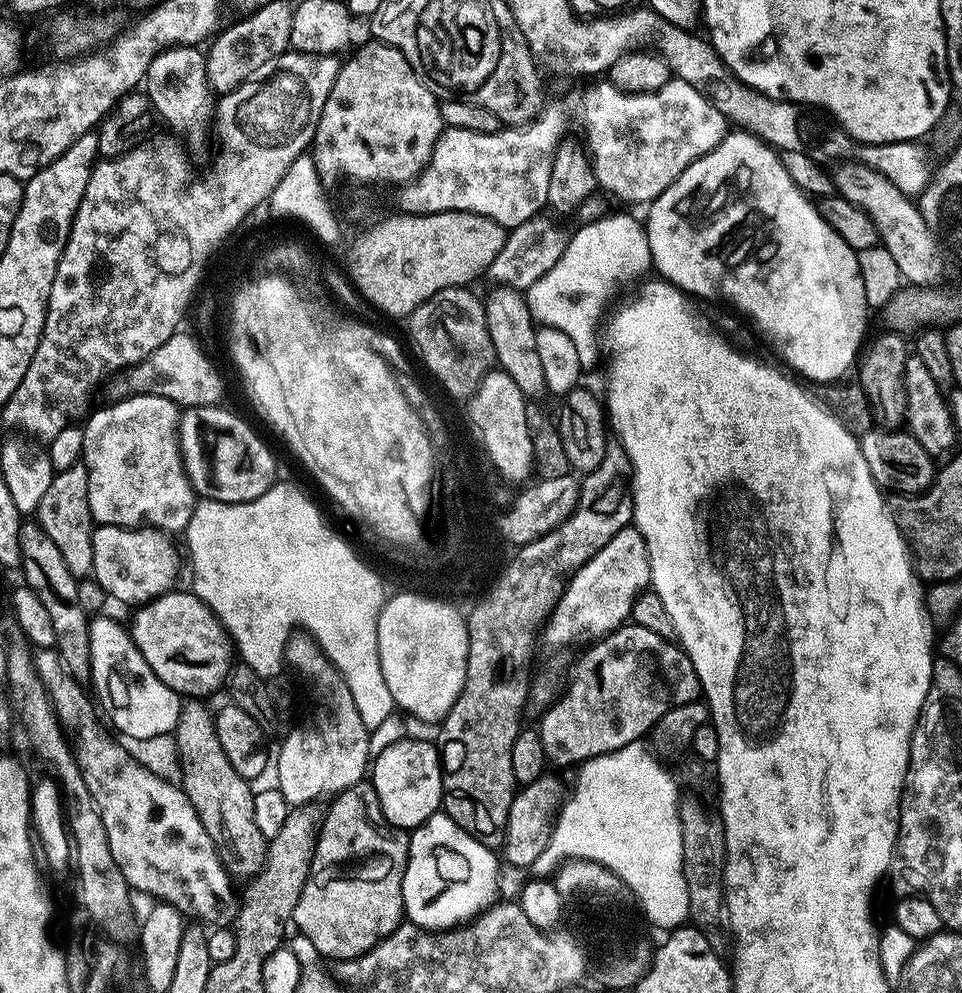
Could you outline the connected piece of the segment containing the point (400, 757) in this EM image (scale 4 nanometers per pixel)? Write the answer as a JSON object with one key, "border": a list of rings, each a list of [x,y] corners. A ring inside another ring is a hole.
{"border":[[[405,738],[394,742],[394,746],[386,746],[386,750],[375,756],[370,764],[370,781],[381,803],[382,814],[396,829],[417,828],[435,812],[441,811],[443,777],[439,747],[428,740]]]}

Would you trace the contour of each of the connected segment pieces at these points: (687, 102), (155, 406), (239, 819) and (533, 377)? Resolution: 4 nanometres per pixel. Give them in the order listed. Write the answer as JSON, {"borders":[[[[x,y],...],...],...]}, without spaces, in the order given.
{"borders":[[[[673,78],[657,92],[624,92],[611,82],[596,84],[585,90],[580,108],[584,112],[592,112],[592,133],[586,139],[586,144],[590,149],[592,166],[596,170],[597,185],[624,204],[644,206],[657,200],[675,182],[678,174],[686,170],[686,166],[714,150],[718,142],[726,138],[725,116],[685,80]]],[[[128,394],[124,398],[98,409],[82,424],[82,463],[88,471],[88,501],[93,521],[119,528],[145,527],[165,534],[183,533],[196,509],[198,493],[192,487],[180,453],[182,408],[166,397]]],[[[200,698],[185,699],[177,714],[174,751],[175,759],[178,764],[180,762],[180,772],[184,775],[184,793],[188,795],[188,801],[194,806],[204,831],[210,834],[212,840],[240,856],[244,864],[263,865],[266,860],[266,839],[254,822],[253,785],[231,766],[216,733],[213,709],[208,709],[204,704],[207,703]]],[[[504,290],[501,293],[501,296],[496,297],[492,302],[490,300],[484,305],[486,322],[490,330],[490,342],[494,342],[494,354],[496,355],[499,371],[510,374],[510,378],[514,378],[514,382],[518,385],[518,390],[522,390],[522,394],[529,401],[543,401],[543,396],[547,397],[549,391],[546,386],[546,374],[542,371],[542,361],[538,358],[538,344],[536,342],[537,323],[532,318],[525,297],[519,291]]]]}

